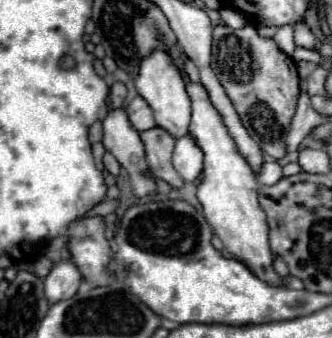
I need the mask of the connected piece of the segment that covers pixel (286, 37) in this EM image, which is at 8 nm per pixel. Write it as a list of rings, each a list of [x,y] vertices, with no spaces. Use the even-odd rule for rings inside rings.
[[[281,26],[281,28],[277,30],[277,34],[273,36],[273,40],[277,42],[277,46],[279,46],[285,54],[293,56],[293,50],[295,50],[295,42],[293,42],[293,26]]]

